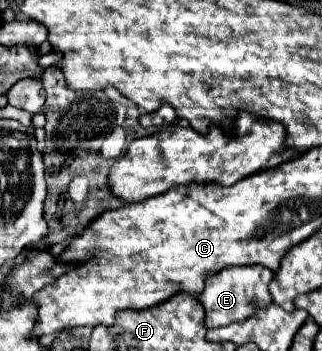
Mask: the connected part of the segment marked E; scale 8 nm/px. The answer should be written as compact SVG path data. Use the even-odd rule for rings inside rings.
M243 265L243 267L227 267L227 271L219 271L219 275L211 275L205 279L203 295L199 295L201 305L205 307L205 327L221 327L231 325L235 321L243 321L255 313L259 307L267 307L273 299L269 293L269 283L273 281L273 273L267 267L259 265Z

